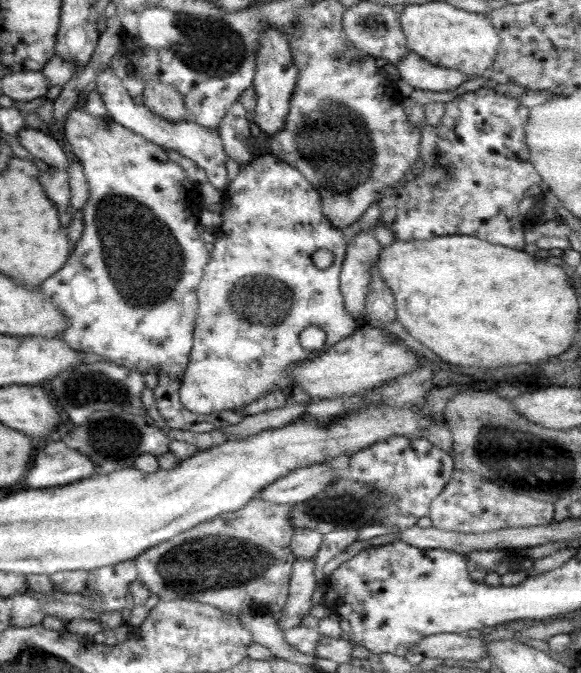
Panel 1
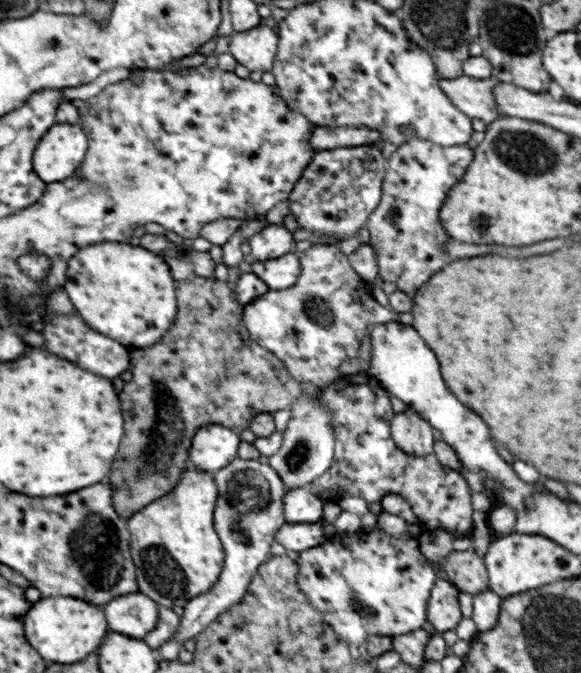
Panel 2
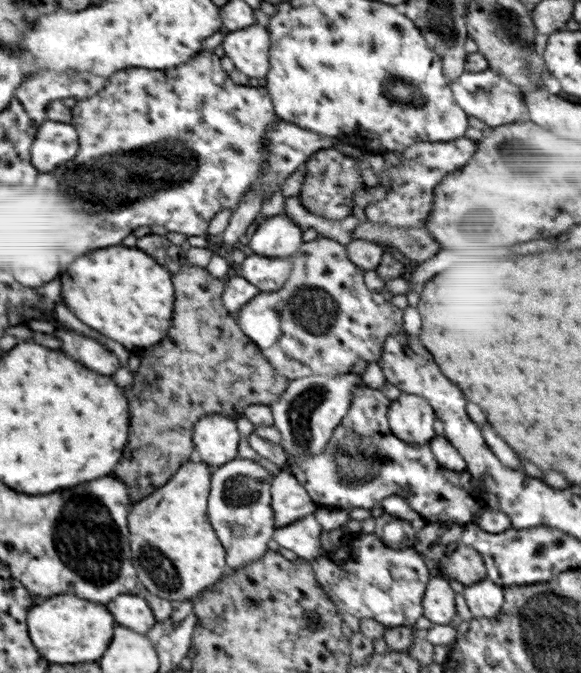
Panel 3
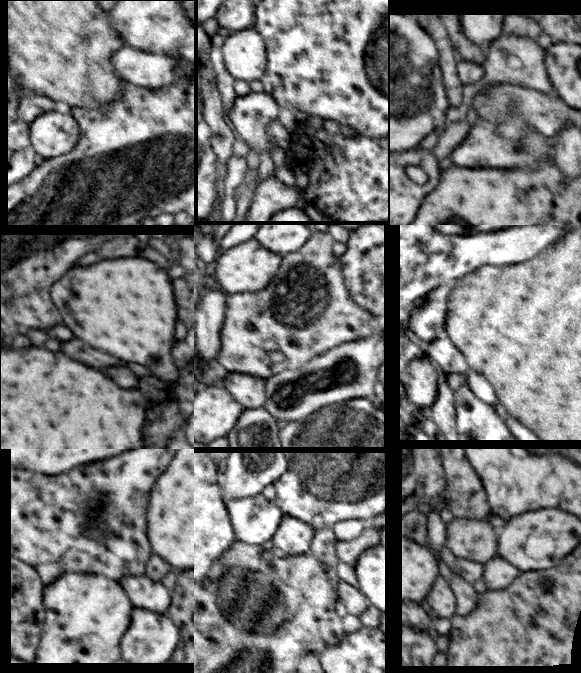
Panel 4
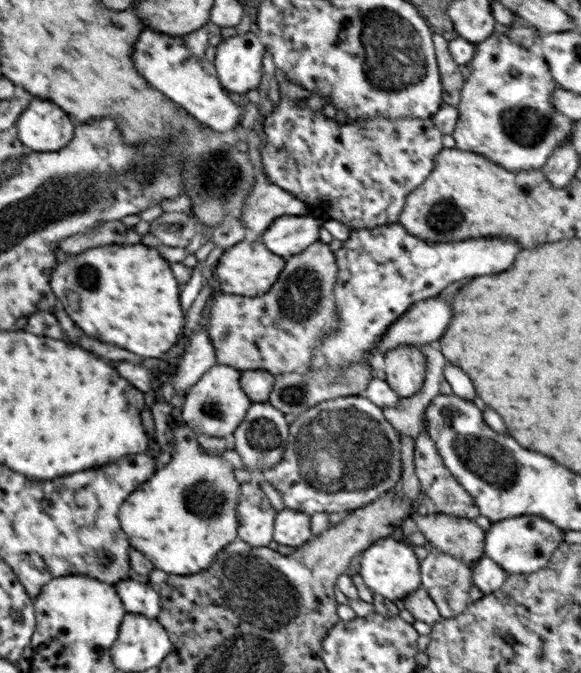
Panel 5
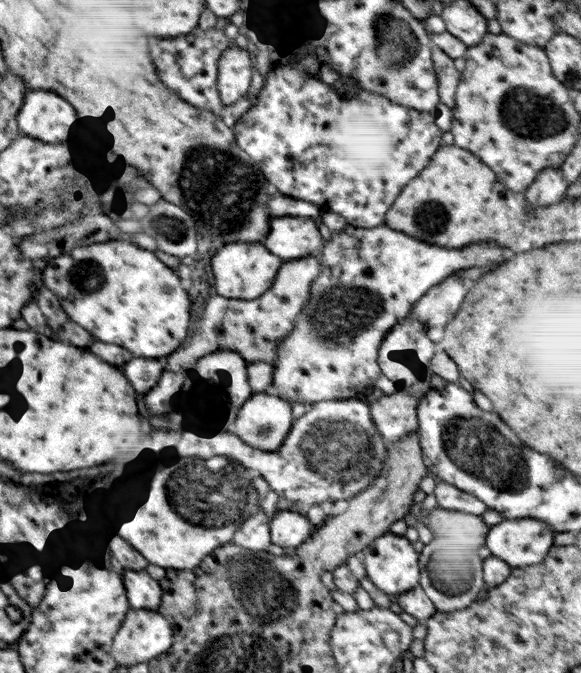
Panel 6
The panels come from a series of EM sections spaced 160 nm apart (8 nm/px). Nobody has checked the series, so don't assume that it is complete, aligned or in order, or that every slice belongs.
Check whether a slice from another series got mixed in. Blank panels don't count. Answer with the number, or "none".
1

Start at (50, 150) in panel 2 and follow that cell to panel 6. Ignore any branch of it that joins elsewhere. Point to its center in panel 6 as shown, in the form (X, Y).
(44, 115)

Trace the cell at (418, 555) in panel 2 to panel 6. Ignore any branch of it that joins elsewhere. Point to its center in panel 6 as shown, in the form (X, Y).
(391, 562)

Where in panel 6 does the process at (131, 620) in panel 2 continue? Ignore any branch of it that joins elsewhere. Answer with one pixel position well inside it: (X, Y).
(143, 592)

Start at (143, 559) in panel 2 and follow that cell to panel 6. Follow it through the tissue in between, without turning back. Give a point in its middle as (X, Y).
(177, 512)

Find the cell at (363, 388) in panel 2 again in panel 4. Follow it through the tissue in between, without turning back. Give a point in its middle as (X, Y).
(349, 464)

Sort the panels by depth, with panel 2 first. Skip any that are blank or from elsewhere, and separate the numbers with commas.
2, 3, 4, 5, 6

